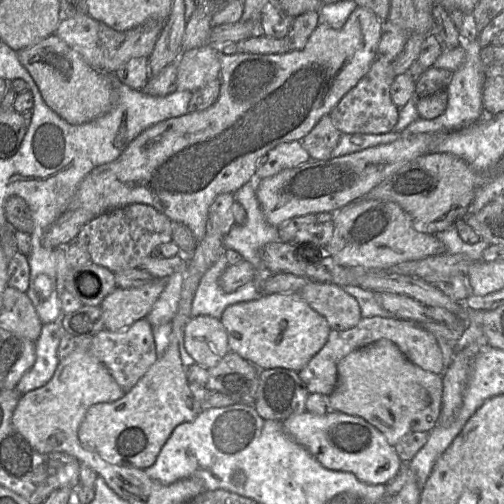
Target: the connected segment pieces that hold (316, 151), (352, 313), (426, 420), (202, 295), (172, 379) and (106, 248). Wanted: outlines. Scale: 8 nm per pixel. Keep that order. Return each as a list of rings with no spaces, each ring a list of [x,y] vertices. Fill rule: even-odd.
[[[329,115],[323,116],[302,140],[301,144],[311,159],[329,160],[342,133],[333,125]]]
[[[310,280],[299,292],[332,330],[351,329],[362,318],[357,300],[345,292],[342,286]]]
[[[381,339],[349,353],[338,363],[337,370],[337,385],[329,396],[332,408],[363,418],[376,427],[391,446],[396,446],[410,433],[429,433],[437,425],[442,403],[442,375],[413,364],[391,341]]]
[[[222,251],[200,280],[192,301],[191,318],[204,315],[219,319],[228,306],[248,302],[262,295],[255,280],[248,282],[234,292],[223,291],[219,280],[227,266],[229,265]]]
[[[175,332],[164,354],[120,399],[91,406],[79,426],[78,437],[88,449],[111,463],[132,468],[152,466],[171,435],[182,422],[194,420],[202,411],[194,398],[183,365]]]
[[[134,203],[98,215],[79,230],[74,242],[86,248],[92,263],[113,273],[138,268],[161,244],[172,241],[172,221],[154,207]]]

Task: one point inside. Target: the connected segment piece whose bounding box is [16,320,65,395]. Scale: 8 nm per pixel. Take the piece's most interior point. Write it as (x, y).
(47, 360)

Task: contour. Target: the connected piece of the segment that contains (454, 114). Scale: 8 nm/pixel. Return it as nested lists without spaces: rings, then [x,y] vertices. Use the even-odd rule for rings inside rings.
[[[477,40],[467,42],[455,48],[443,49],[433,67],[453,72],[451,81],[446,88],[448,99],[444,112],[433,119],[419,118],[416,109],[416,102],[419,97],[414,91],[413,97],[410,98],[407,104],[399,108],[398,121],[392,132],[404,131],[405,134],[446,134],[480,121],[485,116],[482,90],[486,80],[485,67],[481,62],[480,50],[481,47]]]

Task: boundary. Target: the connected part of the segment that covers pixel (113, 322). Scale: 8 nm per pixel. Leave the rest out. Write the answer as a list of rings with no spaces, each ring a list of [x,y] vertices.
[[[155,279],[136,288],[117,287],[100,303],[104,329],[118,331],[145,319],[164,290],[166,279]]]

